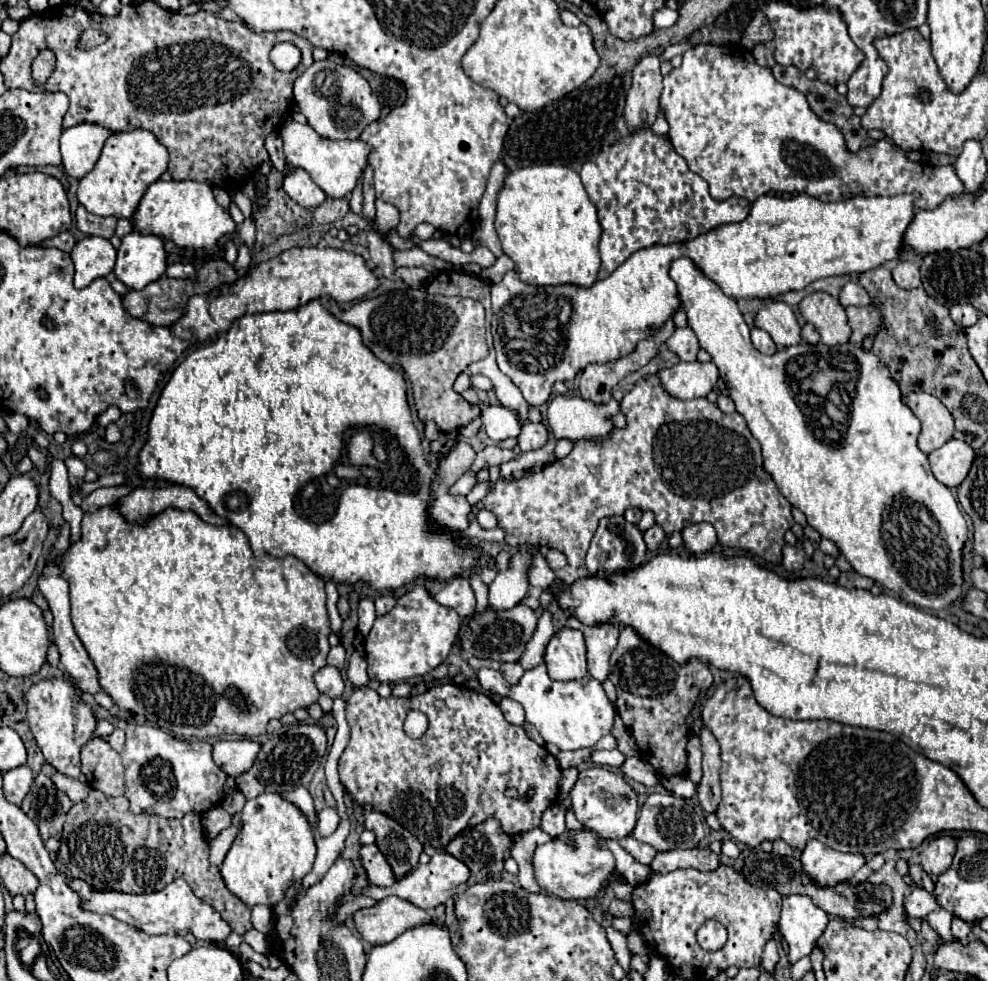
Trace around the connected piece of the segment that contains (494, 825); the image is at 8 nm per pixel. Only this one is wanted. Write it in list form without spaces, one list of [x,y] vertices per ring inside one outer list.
[[[488,818],[486,822],[460,832],[444,850],[460,858],[472,874],[478,874],[482,870],[486,872],[496,860],[508,860],[510,848],[512,838],[500,828],[496,818]]]

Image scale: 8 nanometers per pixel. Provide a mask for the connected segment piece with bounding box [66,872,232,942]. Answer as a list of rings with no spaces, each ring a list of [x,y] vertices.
[[[66,872],[68,884],[84,898],[82,906],[86,910],[92,912],[100,912],[100,914],[110,914],[146,934],[178,934],[178,936],[186,936],[188,932],[192,932],[198,940],[210,940],[210,942],[224,942],[228,938],[228,934],[232,932],[230,924],[222,918],[220,914],[206,904],[204,900],[196,898],[192,888],[188,886],[186,880],[174,880],[172,884],[168,884],[164,890],[160,892],[152,892],[152,894],[124,894],[124,892],[96,892],[92,890],[86,882],[74,880],[68,872]]]

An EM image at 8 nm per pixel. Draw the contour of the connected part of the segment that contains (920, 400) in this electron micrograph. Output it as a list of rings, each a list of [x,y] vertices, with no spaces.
[[[916,392],[916,394],[910,394],[908,398],[904,398],[904,402],[912,408],[912,412],[922,422],[922,432],[918,438],[918,446],[922,452],[930,454],[952,438],[954,418],[936,396]]]

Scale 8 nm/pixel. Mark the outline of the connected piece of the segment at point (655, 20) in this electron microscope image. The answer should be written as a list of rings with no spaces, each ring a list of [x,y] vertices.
[[[660,8],[652,14],[652,24],[656,28],[670,28],[672,24],[676,24],[676,20],[678,20],[678,12],[670,8]]]

